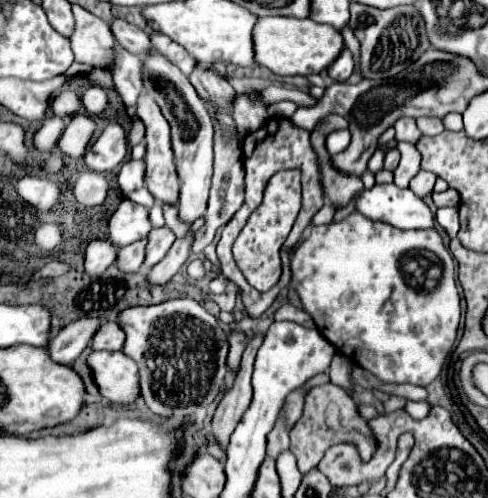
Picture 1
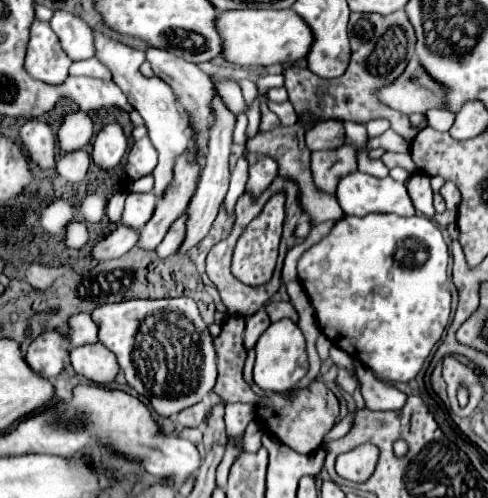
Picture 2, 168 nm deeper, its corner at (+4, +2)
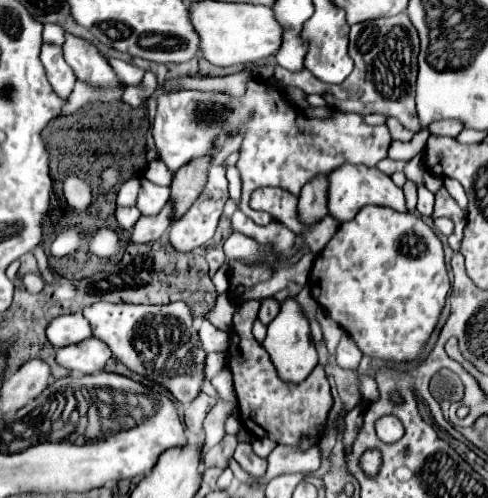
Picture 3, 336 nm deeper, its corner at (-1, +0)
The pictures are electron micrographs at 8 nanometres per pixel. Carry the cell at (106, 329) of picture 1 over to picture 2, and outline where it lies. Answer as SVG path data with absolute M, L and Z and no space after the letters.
M74 314L68 318L68 344L74 346L84 346L84 344L94 344L98 342L98 328L90 314Z

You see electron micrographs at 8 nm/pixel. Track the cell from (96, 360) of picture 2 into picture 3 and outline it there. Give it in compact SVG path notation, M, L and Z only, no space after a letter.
M89 338L85 342L65 346L57 350L57 362L63 368L69 368L79 374L95 374L103 372L111 358L111 350L97 338Z

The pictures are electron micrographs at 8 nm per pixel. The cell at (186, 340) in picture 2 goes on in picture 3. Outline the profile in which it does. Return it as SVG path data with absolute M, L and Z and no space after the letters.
M97 302L83 310L91 322L93 336L103 340L113 356L131 372L161 384L179 404L197 398L205 380L207 352L201 346L199 332L193 326L193 312L185 302L171 304L107 304Z

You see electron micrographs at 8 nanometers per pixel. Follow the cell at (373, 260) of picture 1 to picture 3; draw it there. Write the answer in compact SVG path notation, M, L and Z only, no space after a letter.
M365 206L357 218L343 222L329 244L317 254L307 286L313 300L355 340L365 356L389 364L417 364L445 308L451 280L445 266L443 242L419 214Z

